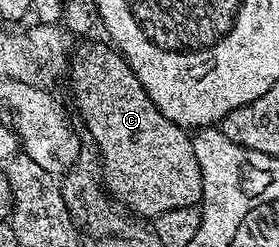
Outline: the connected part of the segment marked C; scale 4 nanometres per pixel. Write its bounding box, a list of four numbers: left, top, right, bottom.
[69,46,203,220]

